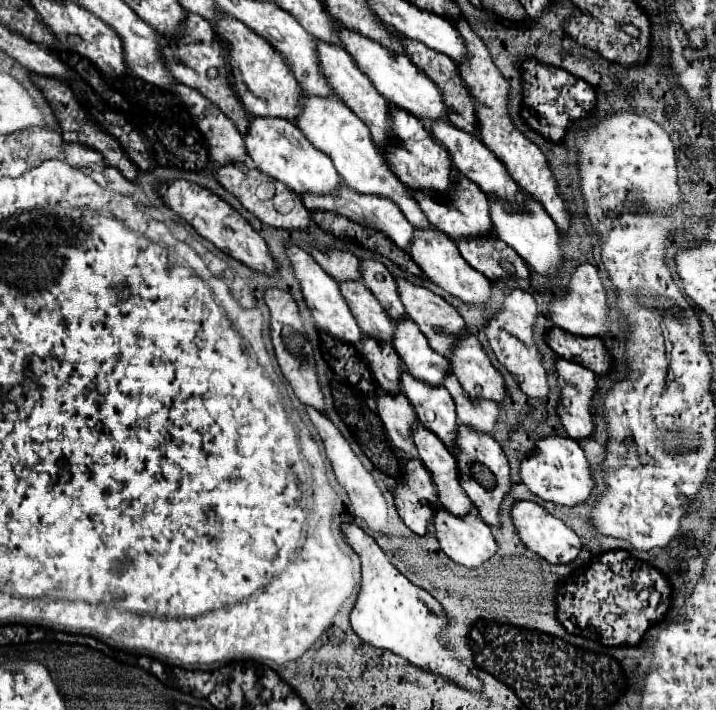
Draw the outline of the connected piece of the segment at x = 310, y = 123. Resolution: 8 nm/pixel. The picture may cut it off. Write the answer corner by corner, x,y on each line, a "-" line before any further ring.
310,96
310,100
306,100
306,112
302,112
302,120
298,120
296,126
304,132
304,136
308,136
308,140
318,150
330,156
334,168
338,170
348,188
360,194
390,198
414,228
436,230
434,224
420,210
420,204
410,194
408,186
388,168
386,158
382,156
382,152
378,152
366,124
350,108
346,108
342,100
322,100
320,96

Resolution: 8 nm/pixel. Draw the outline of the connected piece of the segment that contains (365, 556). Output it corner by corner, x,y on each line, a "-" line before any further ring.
344,524
342,532
362,560
362,588
350,614
354,632
374,648
396,652
410,664
442,676
444,680
454,682
464,690
484,692
482,680
470,672
470,668
456,656
454,648
448,644
448,638
444,638
450,620
440,602
426,590
412,584
404,574
400,574
400,570
392,566
386,554
380,550
376,540
362,528
358,528
356,524

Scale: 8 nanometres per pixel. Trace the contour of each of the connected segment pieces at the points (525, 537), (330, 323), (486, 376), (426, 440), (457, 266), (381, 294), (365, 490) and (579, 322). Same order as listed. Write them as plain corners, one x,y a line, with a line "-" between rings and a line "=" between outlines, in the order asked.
528,500
518,502
512,508
512,518
514,518
520,540
526,546
530,546
530,550
534,550
538,556
548,560
550,564
570,564
578,558
578,554
582,550
582,538
570,526
566,526
560,518
546,512
540,504
528,502
=
288,248
286,254
288,254
290,260
292,260
292,266
294,266
294,270
296,270
296,278
300,280
300,288
302,288
304,300
306,300
306,304
308,304
308,308
310,308
314,320
316,320
316,324
318,324
324,332
332,334
332,336
338,338
338,340
344,340
346,344
354,344
354,346
360,344
362,338
364,338
364,334
362,334
362,330
360,330
356,318
352,316
352,312
350,312
346,300
342,298
338,282
336,282
332,276
328,276
328,274
324,272
324,268
320,268
320,266
316,264
316,260
314,260
310,254
306,254
304,250
300,250
300,248
=
474,334
462,338
462,344
454,350
454,360
450,360
450,364
454,376
460,380
470,398
486,398
498,404
506,400
508,388
504,376
494,368
=
418,424
414,430
414,442
418,446
422,464
434,476
440,504
454,516
474,514
476,506
460,486
460,472
454,454
432,432
426,432
422,424
=
414,230
414,244
410,246
412,260
422,268
422,272
440,288
444,288
448,294
460,298
466,304
484,304
490,298
492,284
490,280
476,272
458,252
458,246
454,240
444,236
442,232
422,232
=
364,260
362,262
362,278
366,288
370,288
370,292
378,298
378,302
382,304
382,308
386,310
386,314
394,320
406,320
408,314
404,310
404,304
398,296
398,286
394,276
388,272
388,268
380,262
374,260
=
322,438
324,440
324,450
326,450
326,456
332,464
332,470
336,474
336,480
344,486
344,490
348,492
350,500
352,500
352,506
354,506
354,512
358,518
362,518
370,530
374,532
380,532
380,534
386,534
388,530
388,504
380,492
380,488
376,486
372,474
362,466
362,462
358,460
358,456
352,452
350,444
346,438
=
582,262
576,272
572,274
570,286
568,286
568,294
560,300
554,300
552,310
550,310
550,318
556,326
560,326
562,330
570,332
570,334
578,334
578,336
602,336
608,332
610,328
610,306
608,306
608,294
602,288
600,282
600,274
598,268

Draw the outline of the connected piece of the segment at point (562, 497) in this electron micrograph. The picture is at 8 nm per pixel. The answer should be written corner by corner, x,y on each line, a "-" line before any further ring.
558,436
542,438
536,444
536,450
526,460
522,460
520,476
522,476
522,482
536,496
550,500
554,504
560,504
560,506
568,506
568,508
588,502
588,498
594,490
592,468
588,464
582,448
578,446
578,442
572,438
558,438

